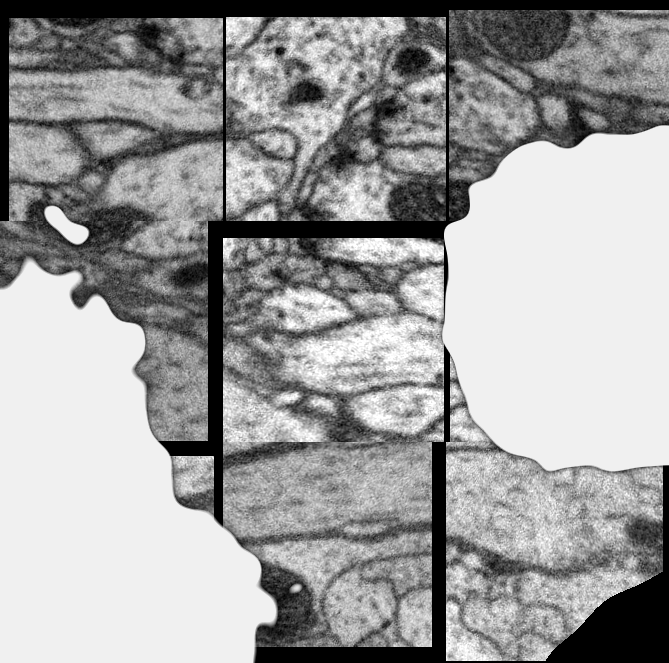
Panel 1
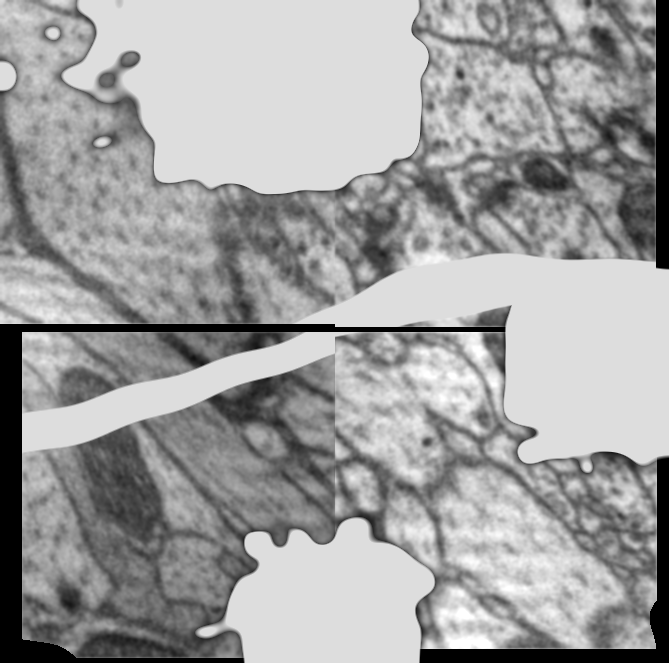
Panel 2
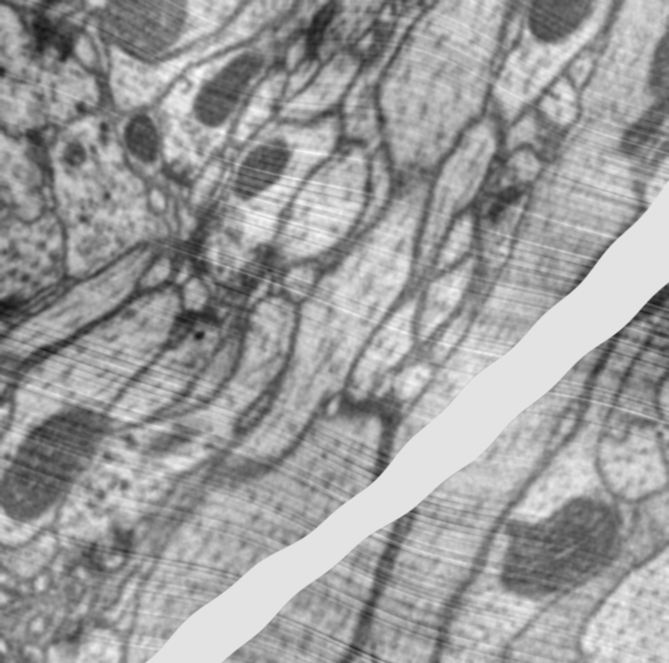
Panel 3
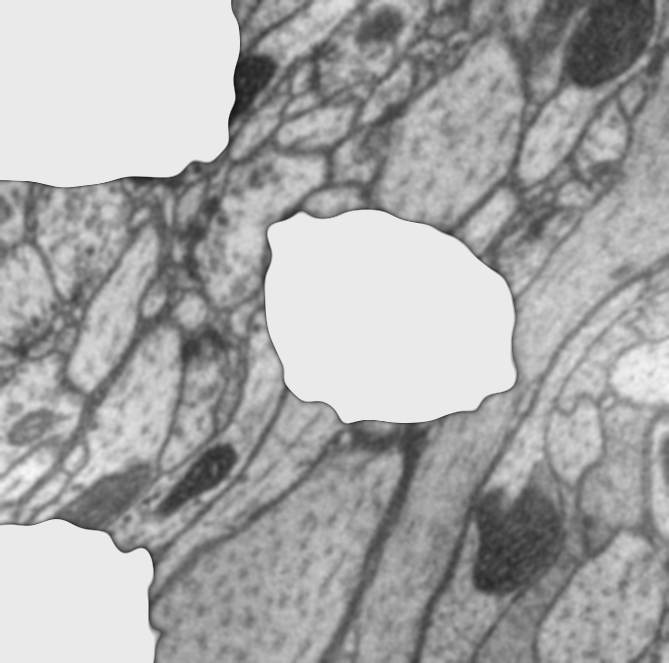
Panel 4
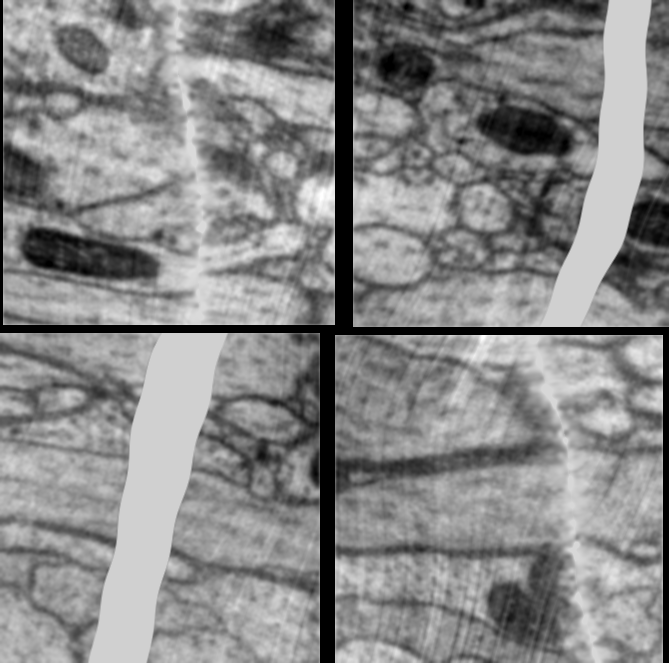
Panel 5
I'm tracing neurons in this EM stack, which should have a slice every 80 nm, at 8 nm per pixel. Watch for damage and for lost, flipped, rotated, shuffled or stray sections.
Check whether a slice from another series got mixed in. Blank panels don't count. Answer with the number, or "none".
none

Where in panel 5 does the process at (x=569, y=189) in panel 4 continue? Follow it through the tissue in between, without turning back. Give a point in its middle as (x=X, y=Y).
(x=262, y=483)

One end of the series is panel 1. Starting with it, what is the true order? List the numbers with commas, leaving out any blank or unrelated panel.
1, 2, 3, 4, 5

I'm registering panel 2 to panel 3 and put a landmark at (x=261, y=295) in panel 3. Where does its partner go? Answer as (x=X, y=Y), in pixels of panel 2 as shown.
(x=354, y=260)

